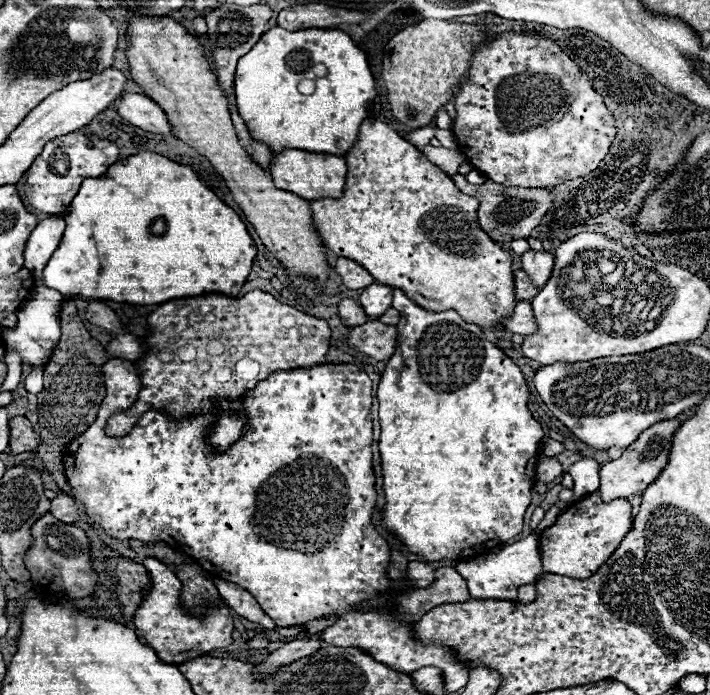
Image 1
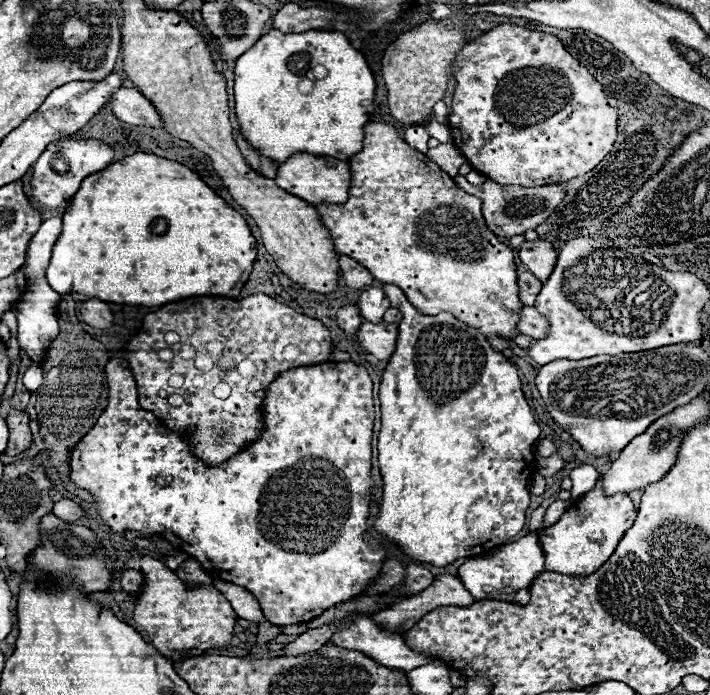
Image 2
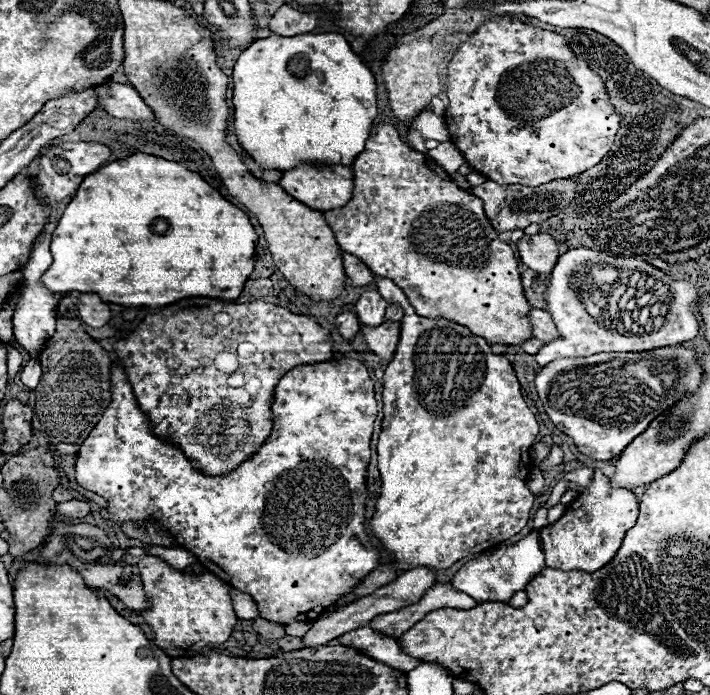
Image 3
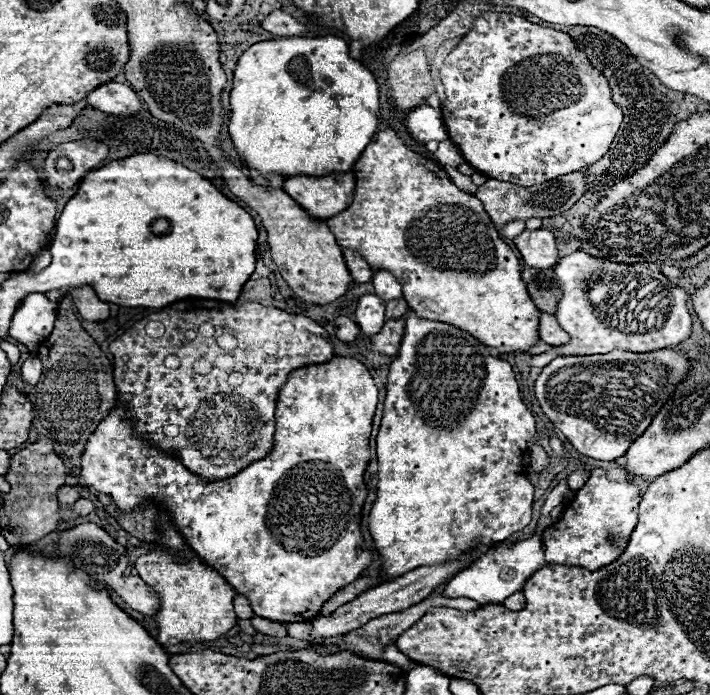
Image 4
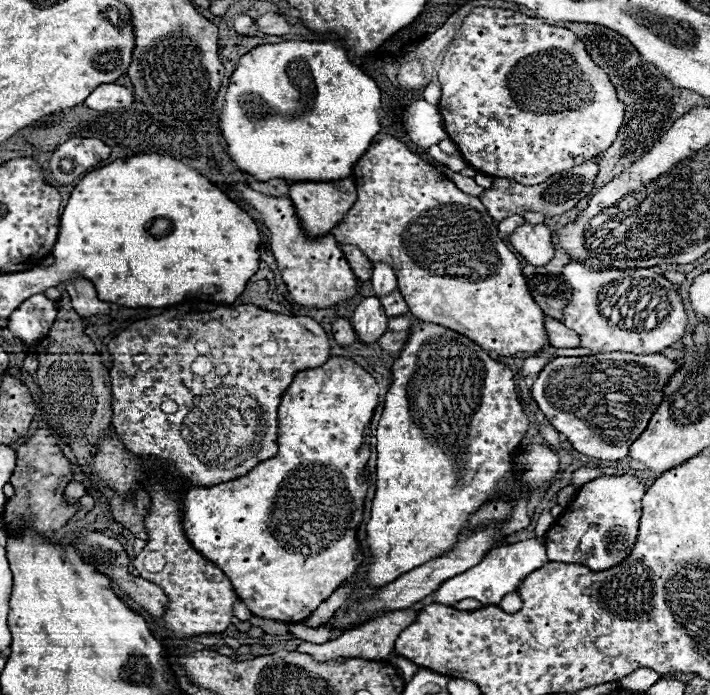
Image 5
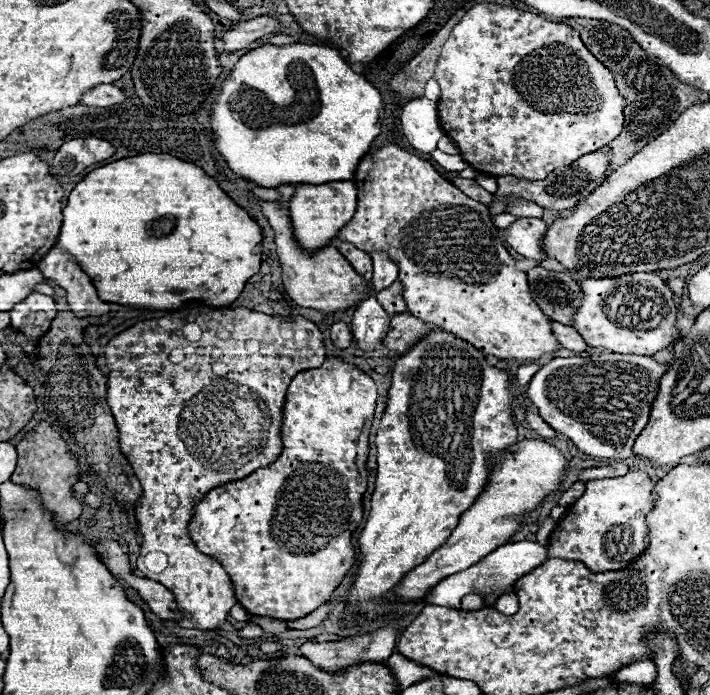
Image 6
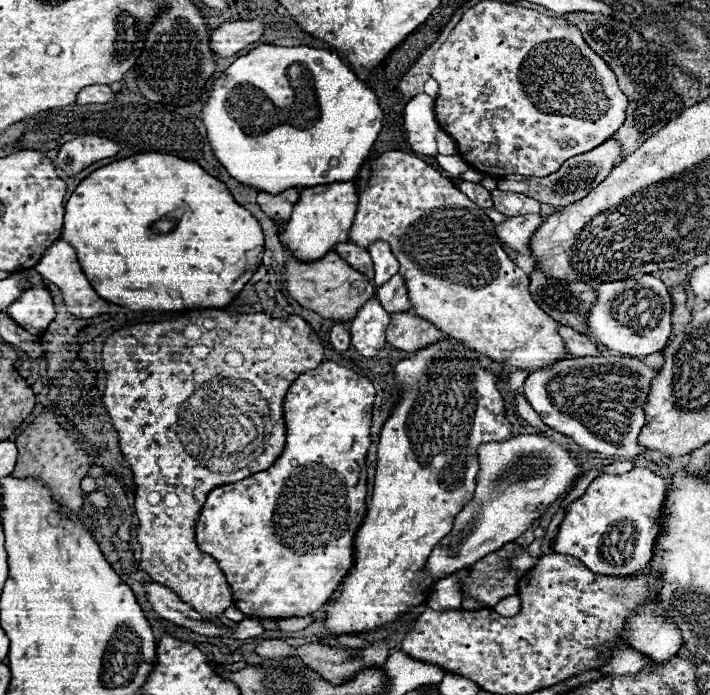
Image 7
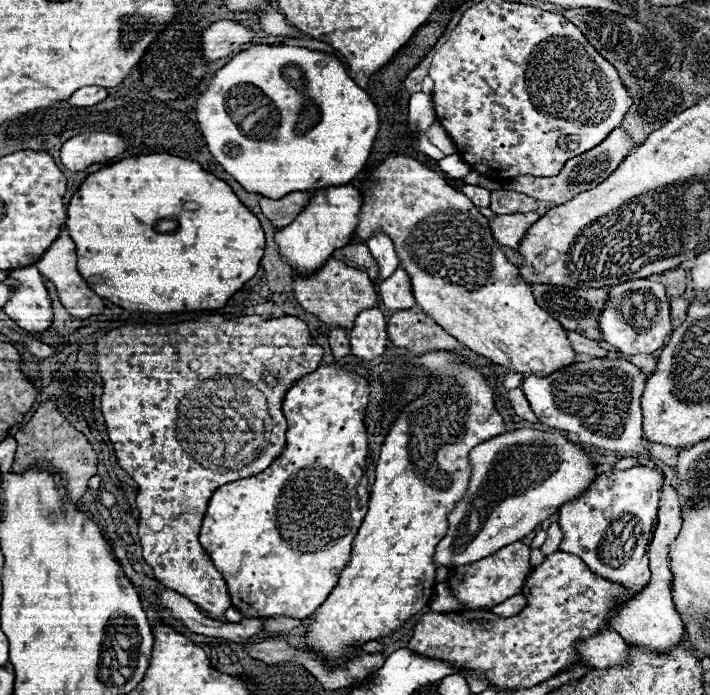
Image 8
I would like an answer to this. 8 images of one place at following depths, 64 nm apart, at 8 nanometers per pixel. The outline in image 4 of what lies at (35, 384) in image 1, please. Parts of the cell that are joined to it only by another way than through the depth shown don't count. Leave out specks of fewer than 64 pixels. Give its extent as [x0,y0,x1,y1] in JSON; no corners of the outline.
[22,356,42,386]

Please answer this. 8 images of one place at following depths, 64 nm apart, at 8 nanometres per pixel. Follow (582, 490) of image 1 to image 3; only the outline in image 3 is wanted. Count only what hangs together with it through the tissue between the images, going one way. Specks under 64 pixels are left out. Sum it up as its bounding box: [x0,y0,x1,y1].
[555,468,594,492]

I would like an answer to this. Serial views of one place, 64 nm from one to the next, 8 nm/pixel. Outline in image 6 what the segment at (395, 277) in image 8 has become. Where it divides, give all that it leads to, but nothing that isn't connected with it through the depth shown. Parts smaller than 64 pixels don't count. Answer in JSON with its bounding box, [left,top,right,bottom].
[376,282,408,314]

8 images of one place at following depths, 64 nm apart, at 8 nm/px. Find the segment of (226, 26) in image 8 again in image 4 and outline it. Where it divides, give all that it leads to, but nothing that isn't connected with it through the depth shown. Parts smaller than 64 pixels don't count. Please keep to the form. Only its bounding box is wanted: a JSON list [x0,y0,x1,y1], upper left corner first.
[262,10,308,36]

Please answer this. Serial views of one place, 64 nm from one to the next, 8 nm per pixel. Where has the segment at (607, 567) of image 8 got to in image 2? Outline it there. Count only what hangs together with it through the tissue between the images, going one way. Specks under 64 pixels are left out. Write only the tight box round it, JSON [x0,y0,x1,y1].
[538,478,636,576]

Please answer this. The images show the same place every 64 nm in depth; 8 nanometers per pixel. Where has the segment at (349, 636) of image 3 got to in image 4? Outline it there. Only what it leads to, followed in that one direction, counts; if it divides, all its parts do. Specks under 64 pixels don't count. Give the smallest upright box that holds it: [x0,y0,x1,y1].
[380,644,414,670]

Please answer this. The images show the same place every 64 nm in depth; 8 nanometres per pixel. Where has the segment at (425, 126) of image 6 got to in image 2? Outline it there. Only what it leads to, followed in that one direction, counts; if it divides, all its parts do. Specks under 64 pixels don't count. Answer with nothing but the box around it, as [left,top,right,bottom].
[426,120,452,144]

